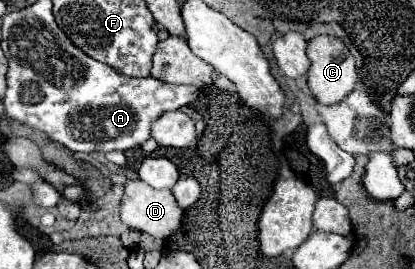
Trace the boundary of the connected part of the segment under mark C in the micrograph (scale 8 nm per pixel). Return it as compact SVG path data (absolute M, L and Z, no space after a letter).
M315 36L313 40L309 40L307 56L311 60L311 66L309 66L309 72L307 72L307 84L309 84L313 96L319 102L337 104L349 92L353 92L353 88L355 88L355 84L359 80L355 58L339 38L335 38L335 36Z

